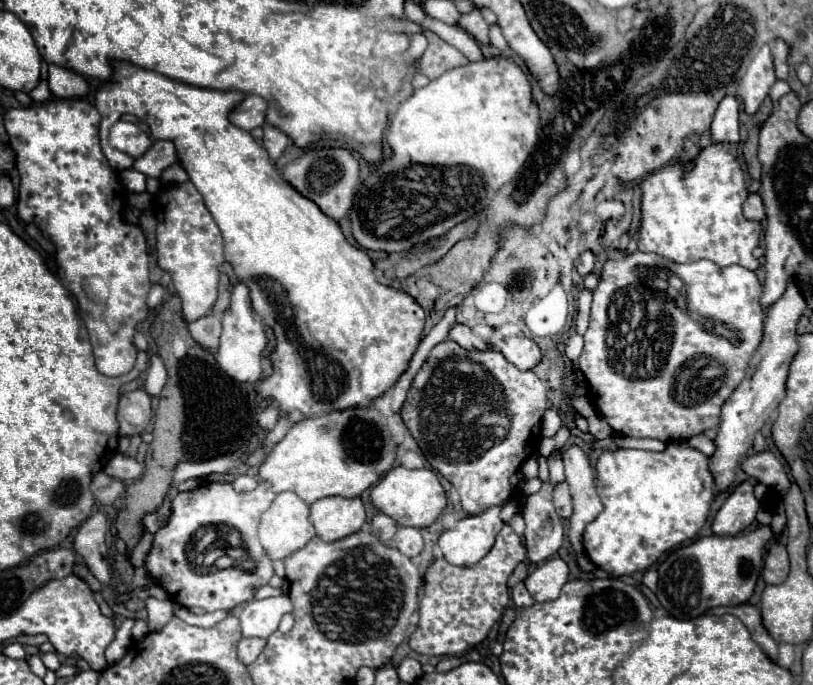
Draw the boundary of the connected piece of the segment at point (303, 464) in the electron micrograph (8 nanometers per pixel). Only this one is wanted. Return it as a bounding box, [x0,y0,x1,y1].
[258,409,396,505]

